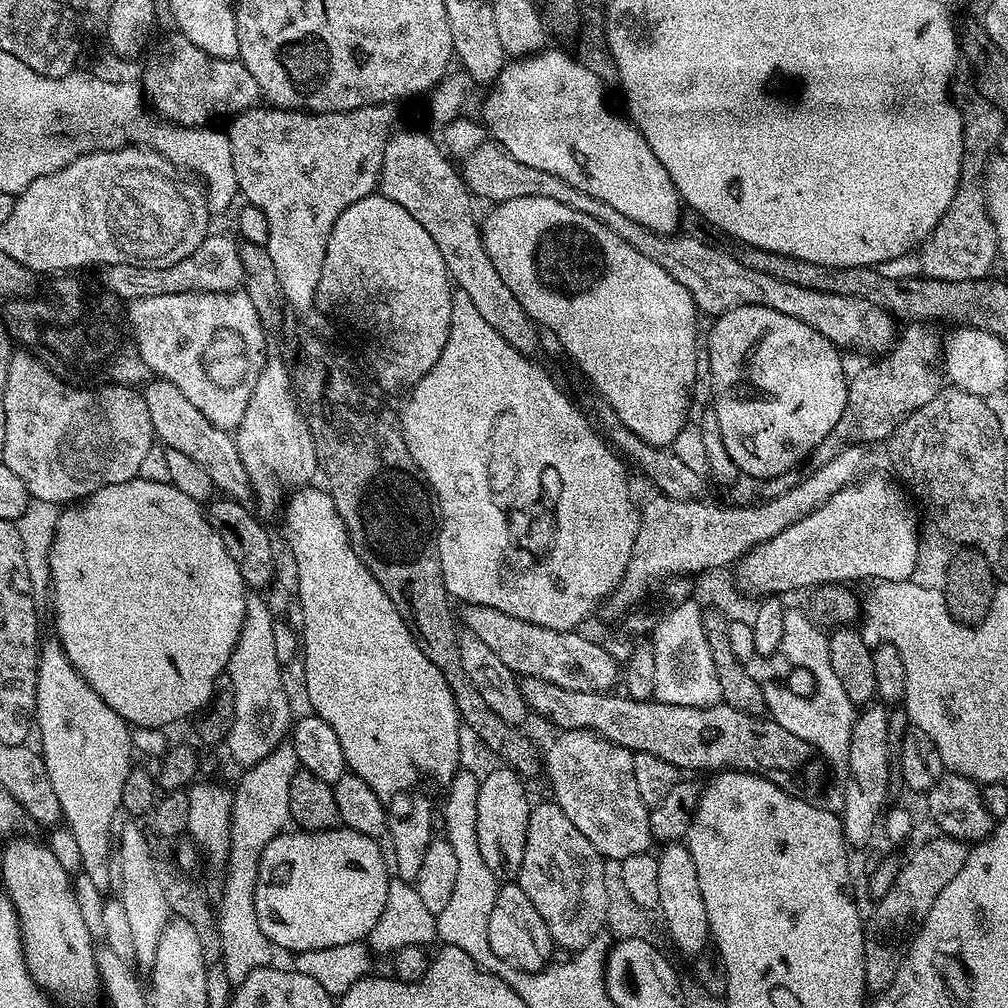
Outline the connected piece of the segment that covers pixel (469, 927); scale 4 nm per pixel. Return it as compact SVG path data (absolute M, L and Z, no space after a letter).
M490 866L484 868L458 868L458 879L454 881L454 890L450 893L450 903L446 910L442 910L436 916L437 937L439 943L444 946L458 946L458 950L470 954L479 968L484 968L509 984L518 994L518 998L524 997L520 992L520 972L508 967L505 960L500 960L490 950L490 938L488 927L490 926L490 910L494 910L494 898L498 881L494 874L490 874Z

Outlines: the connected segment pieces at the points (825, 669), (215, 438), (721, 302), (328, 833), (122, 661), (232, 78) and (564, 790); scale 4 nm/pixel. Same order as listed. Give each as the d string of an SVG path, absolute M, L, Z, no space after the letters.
M792 607L785 611L779 651L792 668L810 670L810 674L814 674L816 689L812 696L784 694L780 700L780 709L774 712L774 719L778 726L782 726L782 730L790 730L790 734L806 742L809 749L816 751L817 748L828 760L843 761L850 750L850 734L858 708L850 702L850 698L846 698L846 690L842 690L842 682L838 682L838 674L834 674L830 664L829 633L825 629L823 632L819 628L821 625L807 614Z
M152 378L152 381L142 388L142 395L146 402L146 410L150 410L150 422L155 439L163 444L165 449L173 453L176 451L178 455L193 460L221 488L220 492L225 497L241 502L249 499L250 485L247 472L242 466L238 446L231 431L214 426L210 418L206 418L206 414L195 408L190 398L186 398L186 394L182 394L182 390L174 386L174 382Z
M486 142L478 146L474 154L463 157L462 175L468 191L479 199L481 196L484 200L501 204L510 198L554 198L554 202L563 202L565 206L570 206L570 210L590 214L590 218L614 230L614 234L618 234L622 242L630 242L630 246L634 246L638 254L646 254L650 262L658 262L658 266L662 266L662 270L666 270L666 274L670 274L670 278L674 278L678 286L686 286L690 298L705 316L715 318L726 314L726 310L738 310L738 306L766 306L770 310L778 310L778 314L798 318L798 322L806 322L806 326L814 326L814 330L818 330L822 338L841 350L857 348L860 352L884 354L897 343L896 317L874 306L874 302L842 294L822 294L822 290L806 290L802 286L794 286L794 282L750 270L750 266L742 266L742 262L730 258L728 252L706 246L706 242L698 242L698 238L693 236L654 234L654 230L638 226L638 222L626 218L626 214L618 214L614 206L606 206L606 202L590 198L586 190L578 190L578 186L570 186L570 182L562 182L562 178L546 174L546 170L522 166L518 158L510 158L501 144Z
M338 827L321 832L305 832L303 830L285 830L268 843L266 850L260 855L258 866L258 882L254 890L254 910L258 910L258 926L262 934L277 949L285 948L290 954L297 954L308 950L322 950L323 947L341 946L346 943L367 941L374 930L374 924L382 915L382 908L386 904L388 881L390 879L390 864L386 859L386 852L379 848L377 841L366 834L358 834L353 828Z
M142 479L122 482L114 486L99 488L94 494L77 500L65 507L58 518L58 526L54 534L54 542L48 555L50 562L50 601L56 611L55 639L64 647L66 658L74 666L74 670L132 728L167 729L167 724L176 724L179 720L187 721L196 715L196 711L206 703L216 689L216 680L225 675L230 654L234 654L234 646L238 642L238 634L242 630L242 622L246 614L246 602L249 593L239 573L234 559L226 554L219 534L208 521L205 509L188 492L183 492L175 482L146 482Z
M181 34L173 35L147 53L142 79L143 95L167 123L178 124L185 130L204 130L215 125L215 120L227 121L261 103L258 82L254 82L240 59L215 57Z
M570 729L561 731L560 737L544 752L542 764L548 767L548 780L552 783L551 799L586 834L590 846L598 850L605 861L619 862L630 858L630 854L642 854L653 847L654 841L650 830L649 807L644 804L642 797L638 794L637 781L634 774L634 756L630 749L624 749L614 742L599 736L590 729Z

